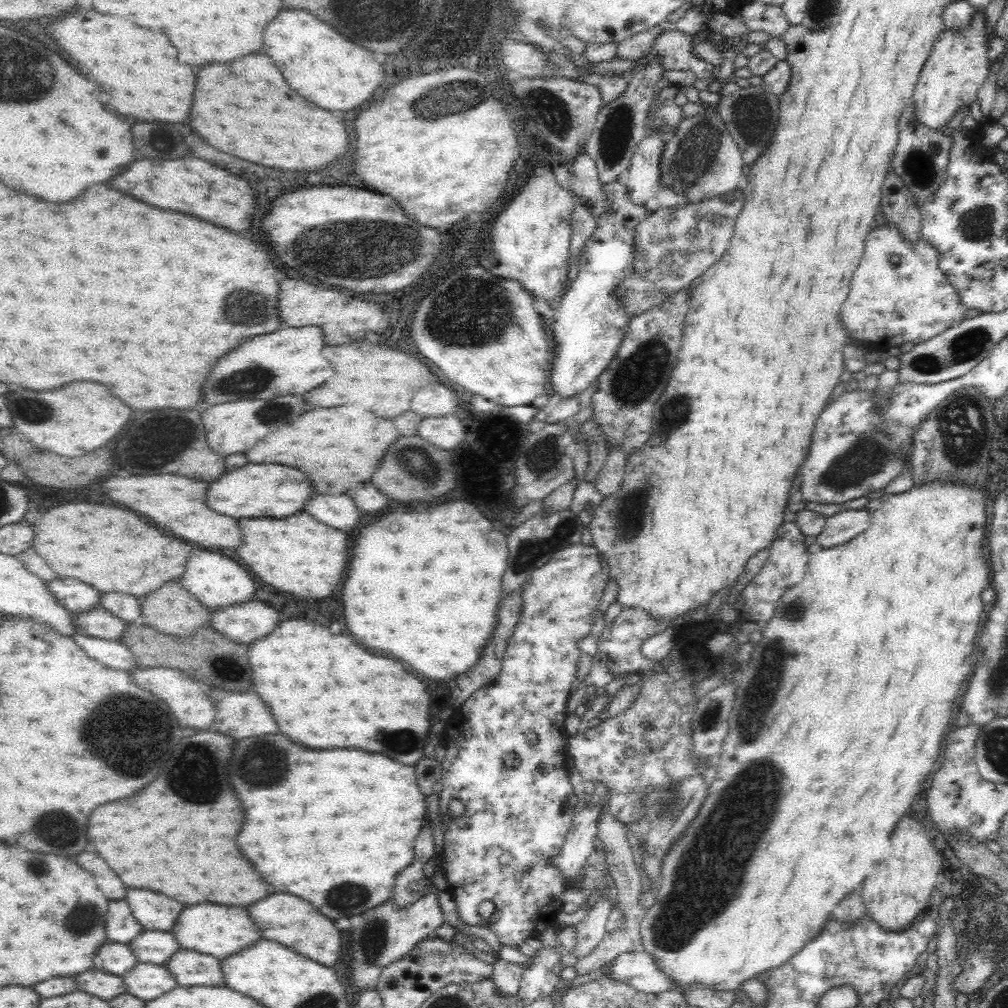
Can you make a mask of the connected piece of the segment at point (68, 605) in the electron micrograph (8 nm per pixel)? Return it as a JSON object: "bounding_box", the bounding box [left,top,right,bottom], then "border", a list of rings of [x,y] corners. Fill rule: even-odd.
{"bounding_box":[46,578,100,613],"border":[[[64,578],[64,580],[50,580],[46,584],[51,597],[60,605],[72,613],[88,612],[91,608],[98,606],[100,592],[96,592],[94,588],[72,580],[72,578]]]}

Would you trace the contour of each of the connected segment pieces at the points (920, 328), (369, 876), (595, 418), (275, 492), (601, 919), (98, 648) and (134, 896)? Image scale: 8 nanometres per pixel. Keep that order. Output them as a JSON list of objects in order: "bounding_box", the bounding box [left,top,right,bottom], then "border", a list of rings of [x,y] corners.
[{"bounding_box":[842,224,966,346],"border":[[[884,224],[881,227],[876,227],[868,234],[866,238],[865,250],[862,256],[862,260],[854,272],[852,278],[852,284],[850,286],[850,294],[848,298],[844,301],[844,306],[842,306],[842,320],[844,320],[844,328],[848,332],[849,340],[859,340],[862,342],[882,342],[884,346],[900,346],[903,342],[912,342],[918,344],[919,342],[928,340],[941,332],[944,332],[950,326],[957,325],[963,318],[962,315],[966,308],[960,304],[958,295],[956,291],[948,284],[948,281],[945,279],[944,274],[940,272],[937,263],[937,252],[927,244],[924,240],[916,242],[916,244],[907,244],[907,242],[902,242],[900,240],[900,235],[897,233],[897,230],[893,226],[888,226]]]},{"bounding_box":[228,734,424,920],"border":[[[270,734],[234,742],[228,760],[228,782],[244,812],[236,846],[278,892],[308,900],[312,908],[330,920],[360,914],[393,898],[394,876],[410,864],[414,856],[414,836],[424,822],[424,798],[420,798],[416,788],[412,766],[404,766],[376,752],[344,748],[314,752],[296,746],[286,736]]]},{"bounding_box":[589,289,689,459],"border":[[[687,289],[676,292],[670,300],[663,301],[662,306],[631,318],[614,358],[598,375],[596,391],[589,404],[592,412],[589,420],[600,429],[606,446],[609,449],[619,446],[626,459],[640,454],[640,447],[650,440],[650,430],[654,430],[652,418],[656,402],[664,394],[671,370],[678,363],[683,322],[689,309]]]},{"bounding_box":[206,464,312,520],"border":[[[248,464],[236,470],[224,471],[220,478],[207,484],[206,506],[220,516],[228,516],[236,520],[264,518],[264,516],[272,516],[272,518],[290,516],[292,512],[298,512],[306,502],[306,498],[312,494],[308,488],[308,480],[304,480],[304,474],[276,464],[262,464],[262,466]]]},{"bounding_box":[571,896,610,958],"border":[[[601,896],[592,902],[592,906],[586,912],[585,917],[574,926],[577,930],[576,946],[571,950],[578,958],[582,958],[590,952],[603,939],[606,932],[610,901]]]},{"bounding_box":[70,633,136,671],"border":[[[72,633],[70,638],[88,655],[104,666],[126,671],[136,668],[134,657],[126,646],[119,641],[82,636]]]},{"bounding_box":[126,890,182,932],"border":[[[128,890],[126,902],[144,931],[152,929],[168,932],[182,910],[182,904],[148,890]]]}]

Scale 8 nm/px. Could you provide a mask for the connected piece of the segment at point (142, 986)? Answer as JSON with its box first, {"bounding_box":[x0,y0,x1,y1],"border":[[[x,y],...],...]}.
{"bounding_box":[121,962,176,1001],"border":[[[137,962],[121,977],[125,990],[143,1001],[152,1000],[176,988],[176,981],[165,965]]]}

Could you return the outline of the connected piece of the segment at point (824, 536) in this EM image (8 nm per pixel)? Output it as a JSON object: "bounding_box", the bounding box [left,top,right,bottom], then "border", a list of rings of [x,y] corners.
{"bounding_box":[815,508,870,549],"border":[[[864,508],[835,513],[826,518],[820,534],[815,536],[815,544],[830,549],[847,543],[868,526],[870,515]]]}

